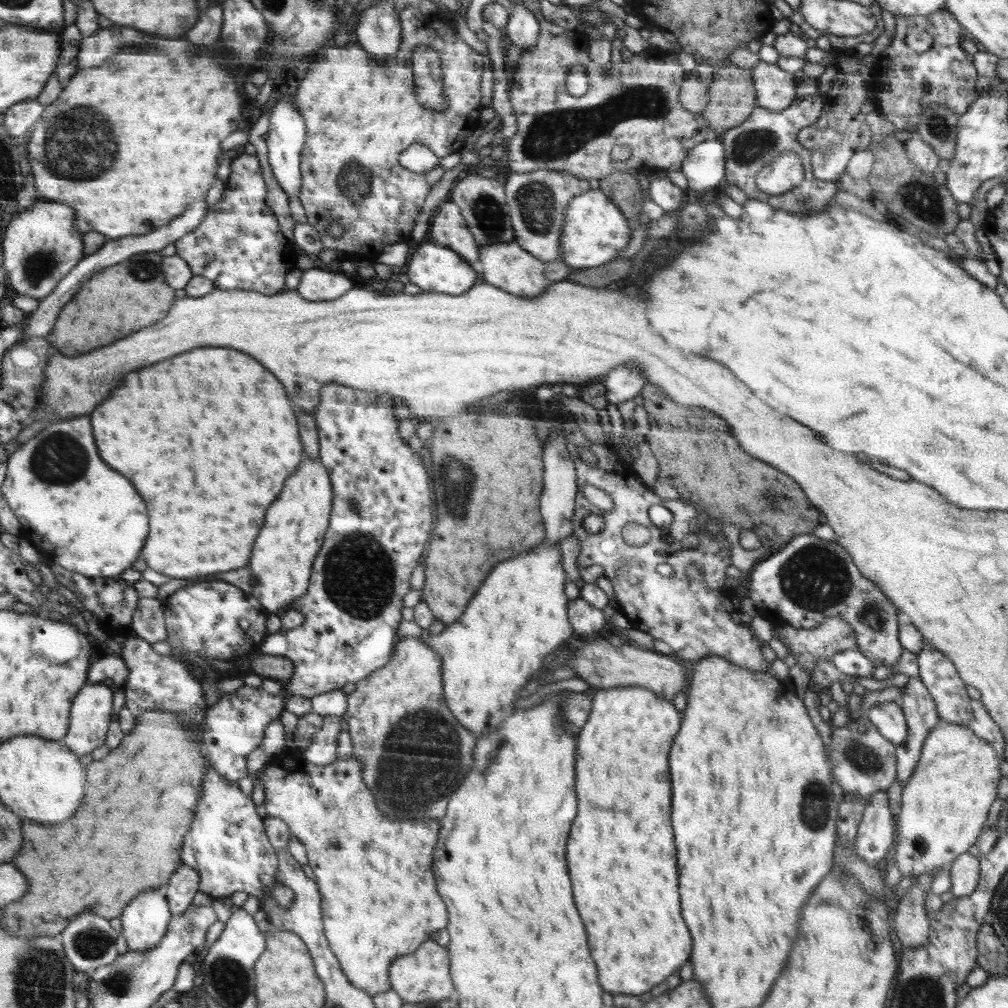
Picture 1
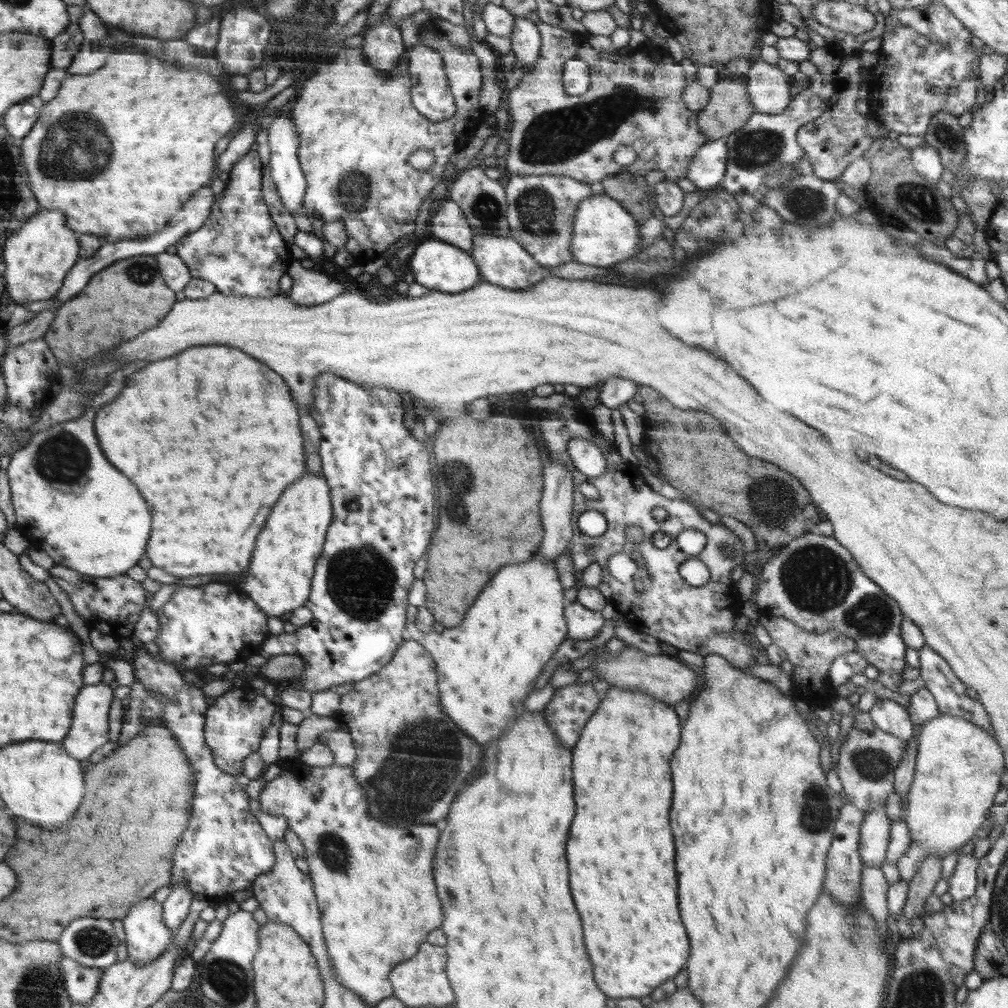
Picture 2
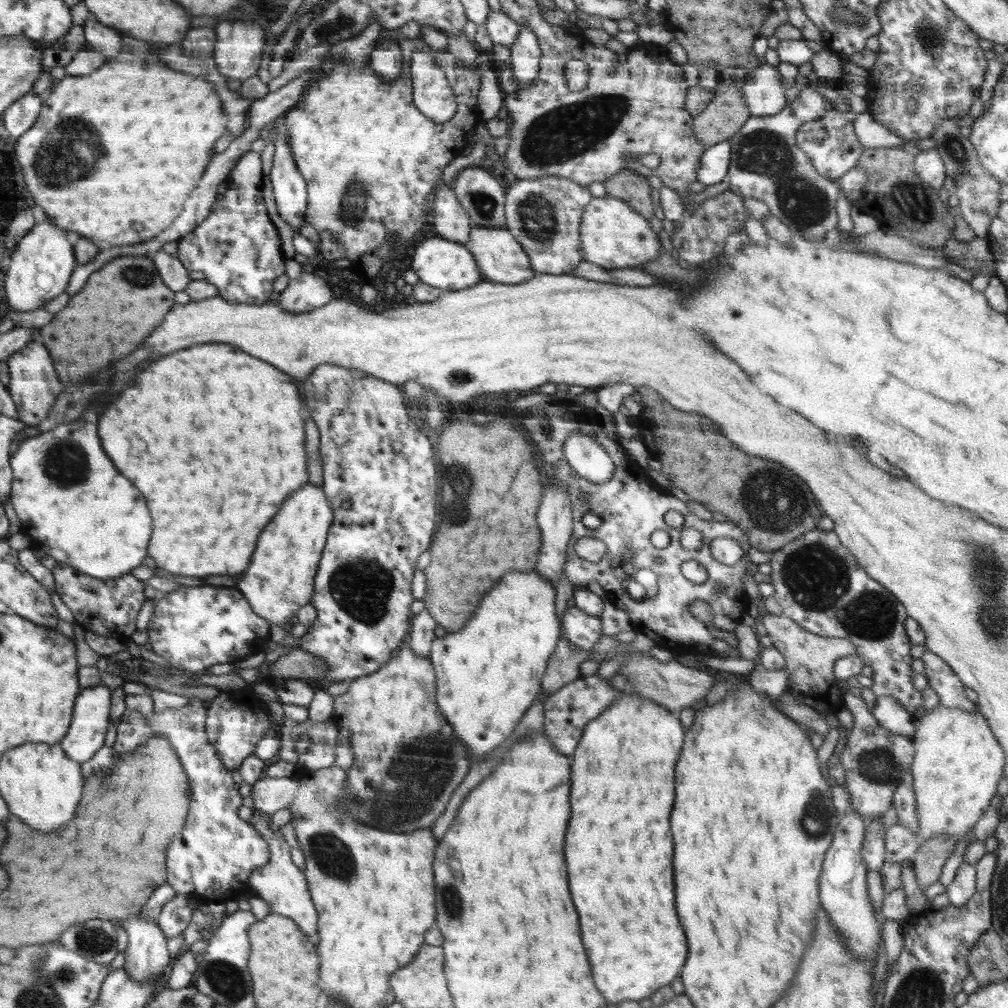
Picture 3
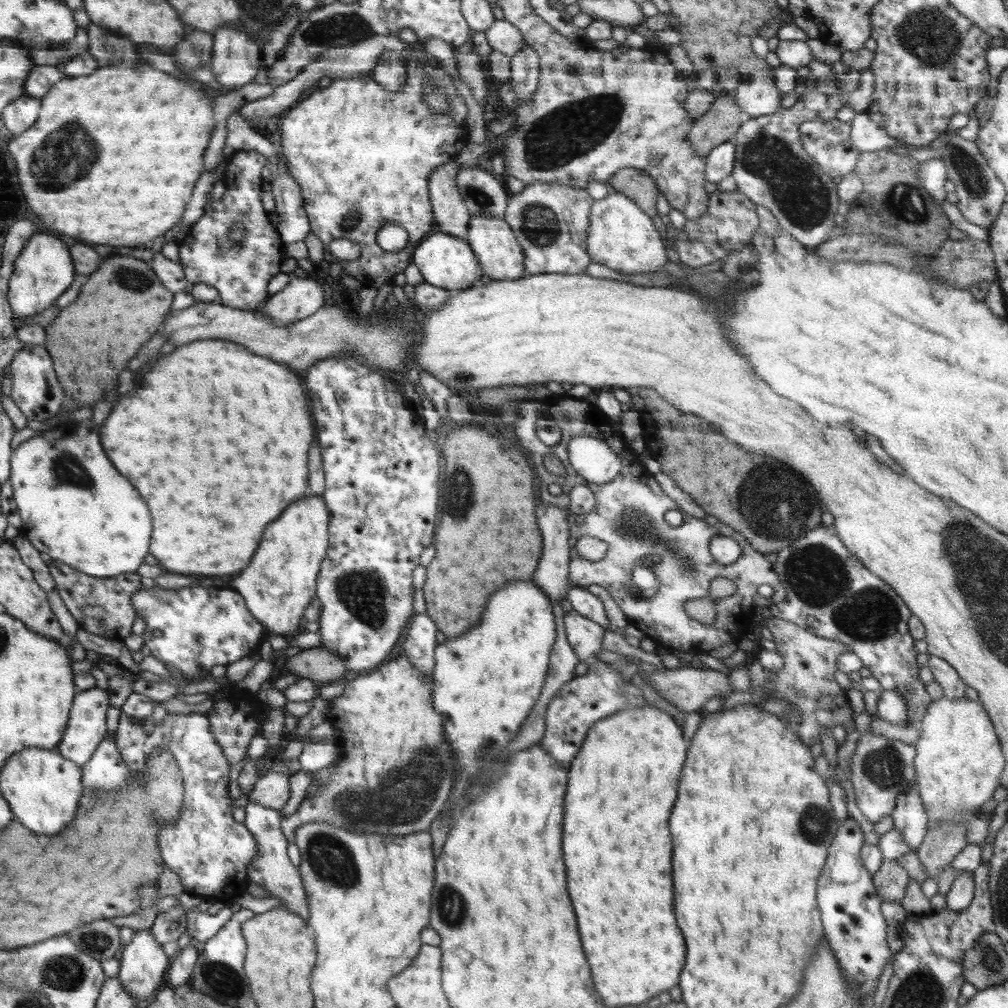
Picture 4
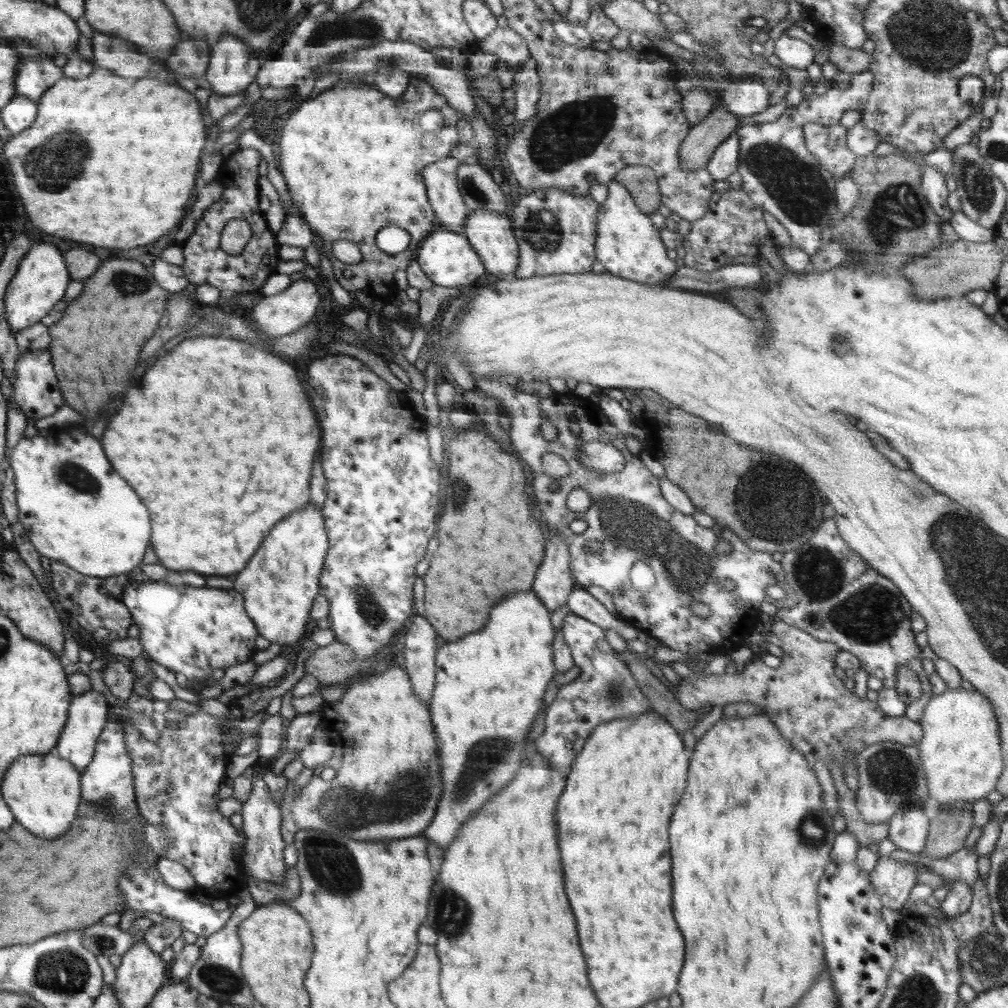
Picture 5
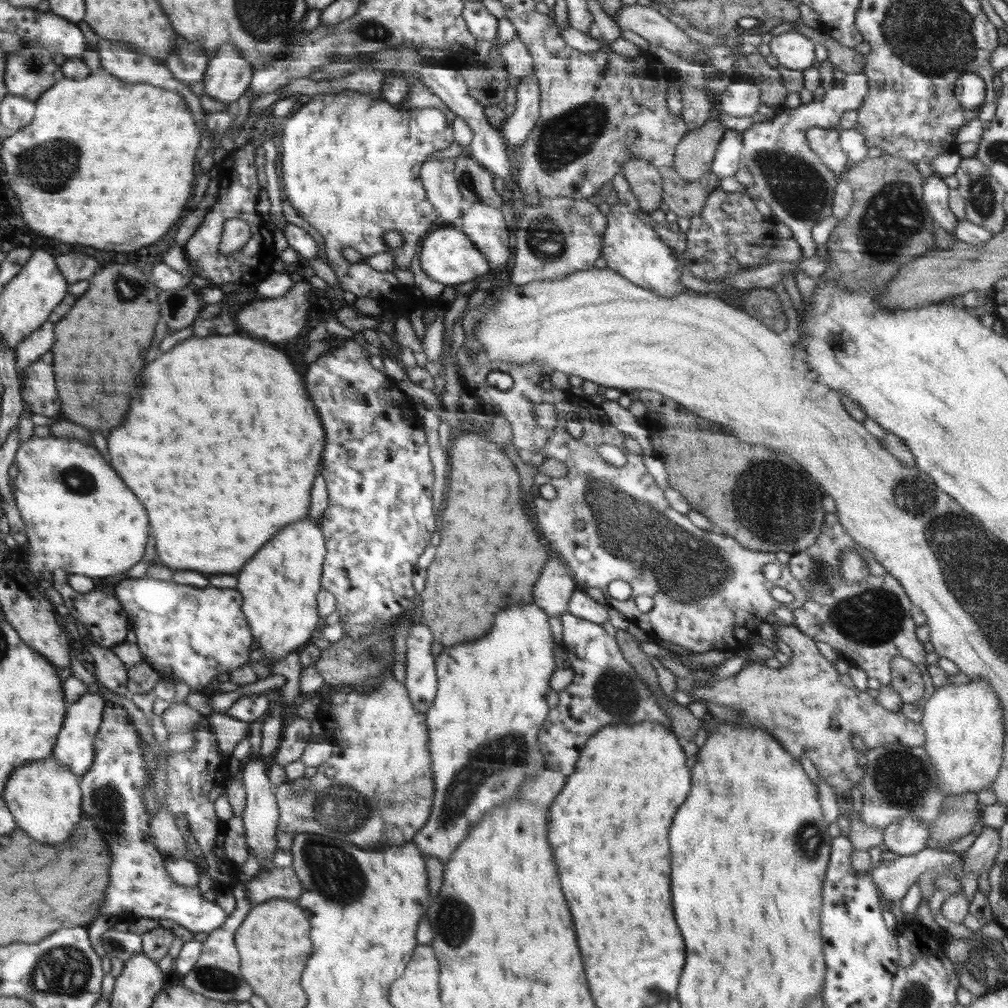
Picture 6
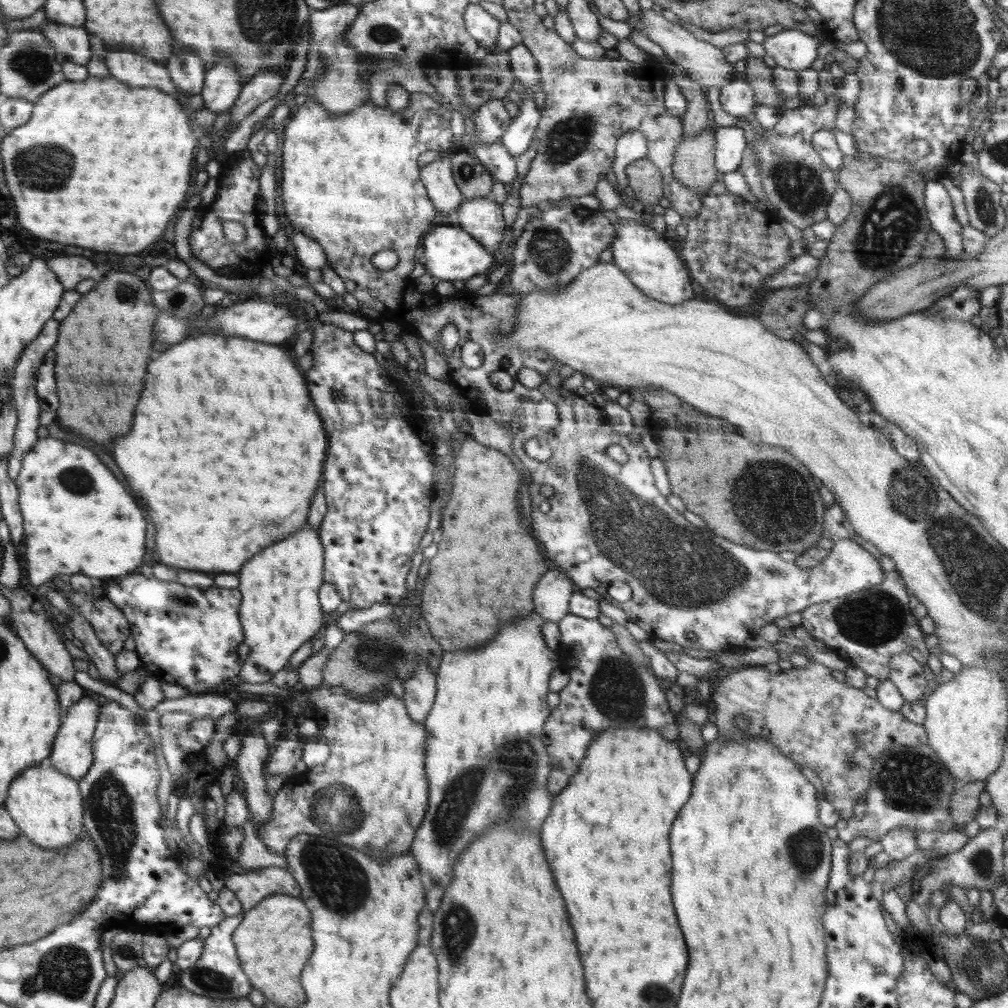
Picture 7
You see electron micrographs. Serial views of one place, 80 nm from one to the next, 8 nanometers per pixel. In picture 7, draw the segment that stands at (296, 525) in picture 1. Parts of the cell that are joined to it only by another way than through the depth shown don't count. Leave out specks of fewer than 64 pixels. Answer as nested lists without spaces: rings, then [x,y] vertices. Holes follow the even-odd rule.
[[[308,524],[294,535],[284,541],[274,543],[270,548],[262,550],[254,562],[246,564],[246,570],[240,570],[240,584],[237,586],[241,592],[242,616],[240,621],[244,627],[245,641],[250,646],[250,653],[242,666],[240,678],[250,684],[268,682],[276,672],[281,672],[290,657],[297,652],[305,642],[322,628],[328,620],[325,612],[321,610],[320,589],[324,584],[323,579],[324,546],[320,543],[319,531],[312,530]]]

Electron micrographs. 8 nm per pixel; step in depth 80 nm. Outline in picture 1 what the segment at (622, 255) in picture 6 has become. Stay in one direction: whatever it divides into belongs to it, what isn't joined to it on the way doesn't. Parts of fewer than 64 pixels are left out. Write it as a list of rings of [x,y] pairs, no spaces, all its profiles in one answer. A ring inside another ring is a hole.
[[[590,190],[578,195],[565,212],[564,236],[561,237],[562,262],[577,269],[608,264],[630,242],[630,222],[621,209],[608,200],[604,191]]]

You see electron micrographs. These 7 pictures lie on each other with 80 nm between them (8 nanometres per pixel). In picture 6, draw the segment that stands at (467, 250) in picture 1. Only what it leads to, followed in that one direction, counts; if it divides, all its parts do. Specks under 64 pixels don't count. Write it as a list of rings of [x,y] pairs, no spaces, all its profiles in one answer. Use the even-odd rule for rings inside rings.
[[[454,158],[432,160],[422,166],[422,183],[428,192],[430,203],[438,211],[439,218],[458,225],[461,216],[471,205],[461,194],[460,184],[453,175]]]

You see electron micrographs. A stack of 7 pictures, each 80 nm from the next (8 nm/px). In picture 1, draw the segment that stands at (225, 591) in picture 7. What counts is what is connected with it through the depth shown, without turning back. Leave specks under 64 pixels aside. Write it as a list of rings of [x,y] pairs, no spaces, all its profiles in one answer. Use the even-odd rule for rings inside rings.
[[[202,582],[194,584],[194,586],[186,585],[178,590],[172,596],[163,602],[162,611],[164,622],[166,625],[166,642],[170,643],[172,653],[170,656],[178,658],[182,662],[188,663],[187,652],[194,652],[200,658],[222,659],[224,662],[232,662],[236,658],[258,652],[263,645],[268,630],[266,630],[266,610],[258,604],[256,600],[252,600],[252,596],[246,596],[240,588],[228,584],[228,582]]]

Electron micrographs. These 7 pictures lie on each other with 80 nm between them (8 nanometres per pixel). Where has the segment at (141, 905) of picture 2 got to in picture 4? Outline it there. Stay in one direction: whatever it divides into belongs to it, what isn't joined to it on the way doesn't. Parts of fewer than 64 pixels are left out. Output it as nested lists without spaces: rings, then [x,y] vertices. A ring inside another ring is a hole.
[[[150,929],[135,931],[129,944],[124,946],[117,977],[141,1007],[151,1001],[170,961],[162,952],[162,944]]]

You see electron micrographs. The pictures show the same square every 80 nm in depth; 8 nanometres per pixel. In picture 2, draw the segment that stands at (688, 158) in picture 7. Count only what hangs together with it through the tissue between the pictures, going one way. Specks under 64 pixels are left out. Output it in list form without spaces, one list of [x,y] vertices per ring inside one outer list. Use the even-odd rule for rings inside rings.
[[[724,73],[712,86],[708,104],[697,114],[698,129],[708,141],[727,138],[742,129],[750,116],[755,114],[747,88],[744,78]]]

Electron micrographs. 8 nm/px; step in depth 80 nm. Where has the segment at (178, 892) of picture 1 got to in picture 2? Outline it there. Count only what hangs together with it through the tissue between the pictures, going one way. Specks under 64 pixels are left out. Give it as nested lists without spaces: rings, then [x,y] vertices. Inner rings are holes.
[[[185,880],[170,885],[172,891],[168,898],[161,904],[164,910],[165,925],[170,927],[170,930],[176,932],[186,920],[190,903],[192,902],[193,892],[185,884]]]

